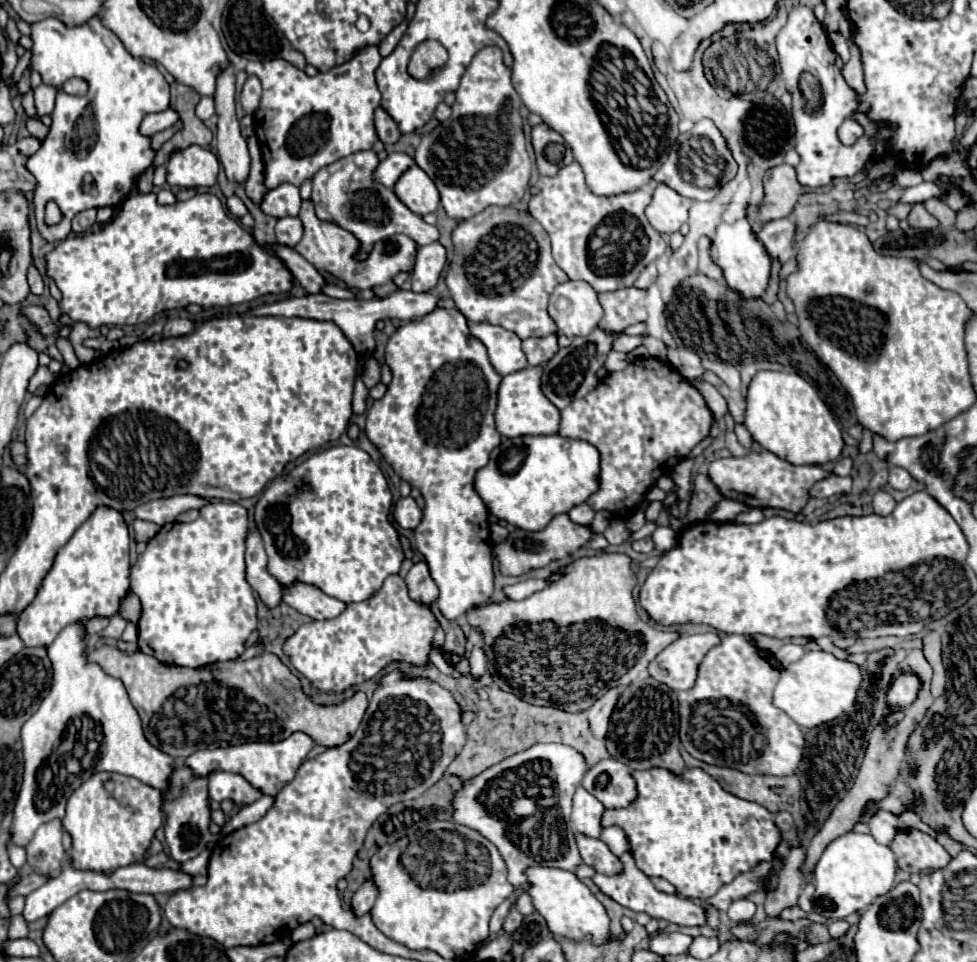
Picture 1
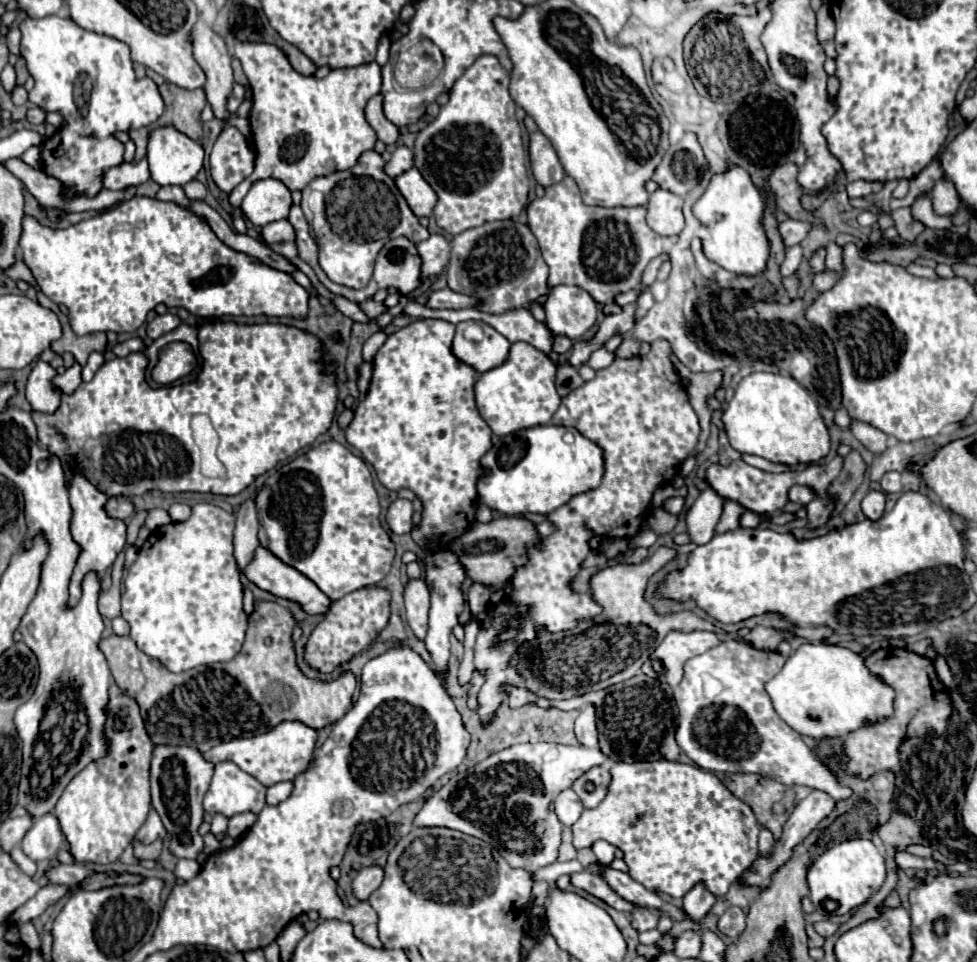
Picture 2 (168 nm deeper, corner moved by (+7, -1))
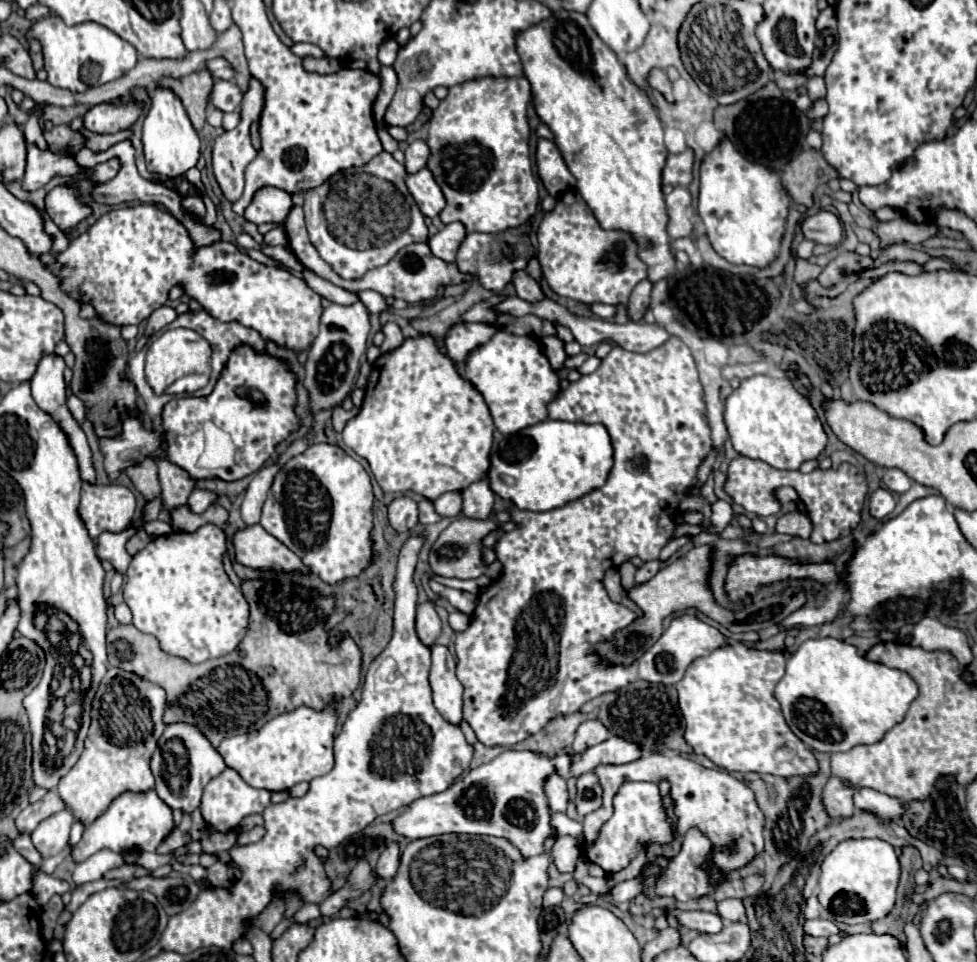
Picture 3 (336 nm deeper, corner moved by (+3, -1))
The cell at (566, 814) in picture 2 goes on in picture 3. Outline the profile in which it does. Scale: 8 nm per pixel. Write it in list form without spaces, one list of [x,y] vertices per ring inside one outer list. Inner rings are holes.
[[[550,774],[548,782],[544,782],[544,792],[548,798],[548,806],[552,812],[566,812],[568,808],[568,788],[566,780],[560,774]]]

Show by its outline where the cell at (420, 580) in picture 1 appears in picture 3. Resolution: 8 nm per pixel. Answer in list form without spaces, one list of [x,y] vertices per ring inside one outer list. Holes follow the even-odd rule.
[[[426,602],[426,604],[418,606],[416,632],[418,632],[420,642],[426,644],[426,646],[432,646],[436,642],[436,638],[440,636],[442,626],[440,626],[440,618],[438,618],[432,602]]]

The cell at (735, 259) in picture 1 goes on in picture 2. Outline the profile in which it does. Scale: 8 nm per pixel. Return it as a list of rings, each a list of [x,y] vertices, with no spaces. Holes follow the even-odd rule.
[[[736,166],[714,176],[708,184],[708,190],[694,204],[694,216],[708,228],[708,236],[702,240],[706,258],[730,272],[736,272],[738,276],[758,276],[764,272],[768,260],[768,240],[760,228],[762,212],[764,196],[752,184],[746,170]]]

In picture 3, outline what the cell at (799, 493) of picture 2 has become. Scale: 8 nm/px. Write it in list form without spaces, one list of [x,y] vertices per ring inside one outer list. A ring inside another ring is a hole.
[[[780,486],[780,488],[776,488],[774,490],[774,498],[780,502],[780,504],[784,504],[784,502],[798,502],[798,494],[790,488],[790,486]]]

